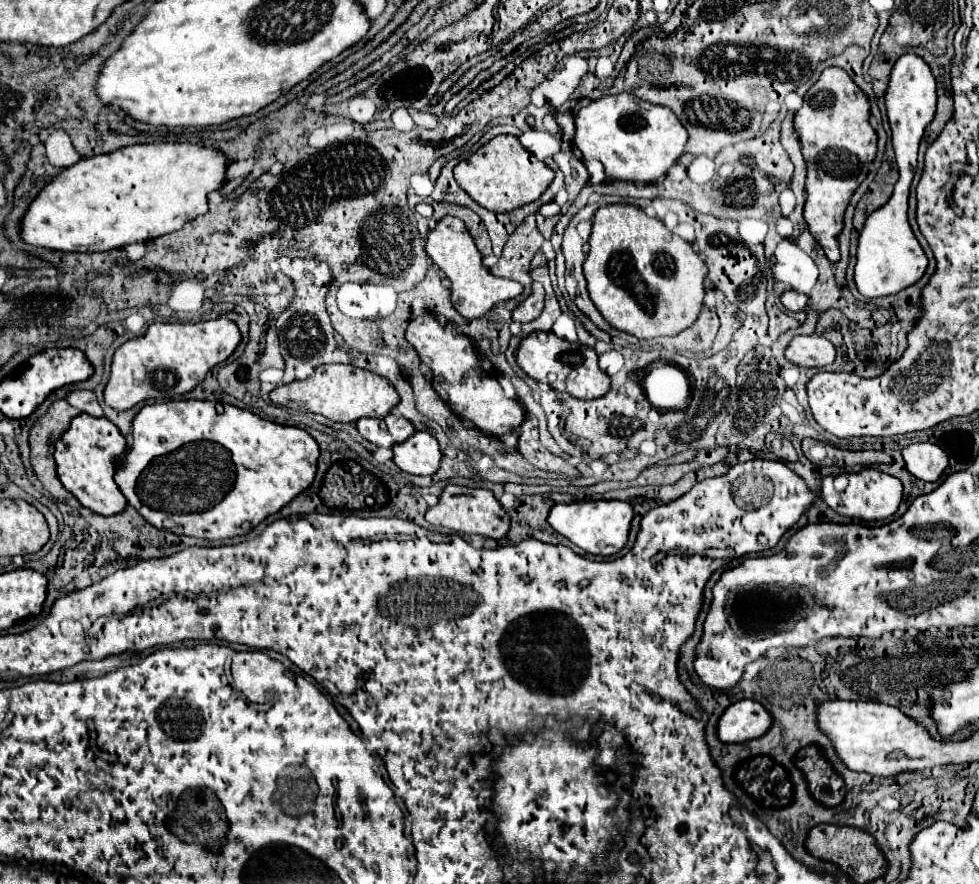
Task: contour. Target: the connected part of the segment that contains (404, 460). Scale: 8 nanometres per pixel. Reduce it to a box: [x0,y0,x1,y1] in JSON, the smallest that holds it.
[392,432,440,474]

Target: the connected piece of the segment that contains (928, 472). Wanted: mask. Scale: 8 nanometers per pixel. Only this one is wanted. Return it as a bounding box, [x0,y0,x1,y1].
[902,444,948,482]

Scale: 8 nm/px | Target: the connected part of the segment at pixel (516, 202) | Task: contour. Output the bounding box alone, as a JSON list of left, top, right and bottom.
[454,134,554,212]

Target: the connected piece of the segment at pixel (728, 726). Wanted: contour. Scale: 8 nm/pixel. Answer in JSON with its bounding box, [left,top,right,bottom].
[716,700,772,744]

